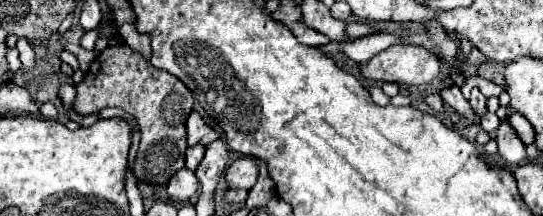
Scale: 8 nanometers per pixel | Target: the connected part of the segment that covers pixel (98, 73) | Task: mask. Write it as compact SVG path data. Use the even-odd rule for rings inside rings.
M112 44L98 54L98 58L92 62L90 70L86 72L84 80L76 86L74 110L78 114L92 114L92 112L98 114L102 108L108 108L108 106L124 108L138 122L138 128L142 132L142 140L140 140L140 148L138 148L138 156L136 156L136 164L134 164L134 174L136 174L138 182L168 184L168 180L180 168L184 168L184 152L188 148L186 120L194 106L192 92L176 76L154 68L140 52L134 52L128 44Z

